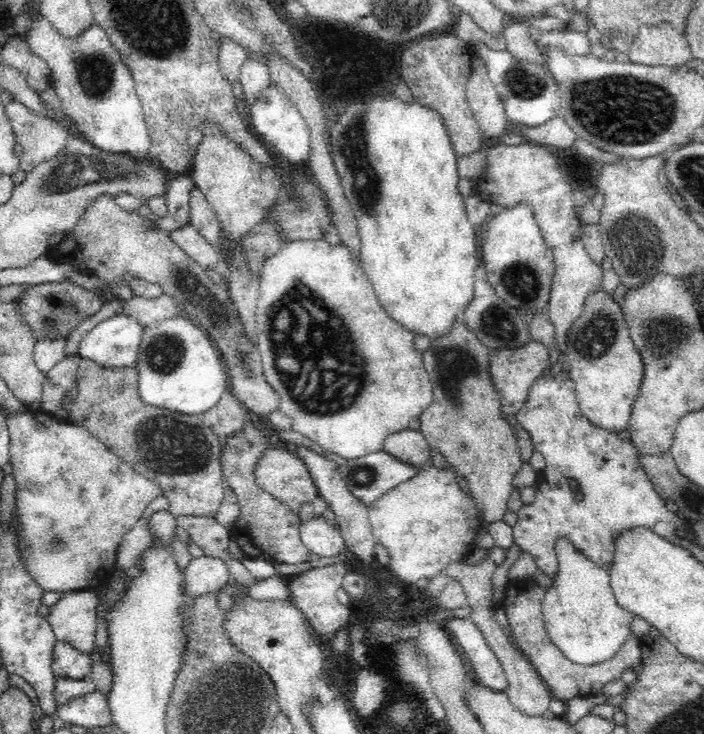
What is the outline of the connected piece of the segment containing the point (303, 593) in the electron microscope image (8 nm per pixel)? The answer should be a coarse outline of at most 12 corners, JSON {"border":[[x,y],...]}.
{"border":[[346,564],[310,568],[290,582],[290,602],[310,626],[332,638],[352,606],[336,592]]}

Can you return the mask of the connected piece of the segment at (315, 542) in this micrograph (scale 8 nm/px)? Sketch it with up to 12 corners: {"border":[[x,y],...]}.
{"border":[[324,518],[302,522],[310,556],[338,556],[346,540]]}

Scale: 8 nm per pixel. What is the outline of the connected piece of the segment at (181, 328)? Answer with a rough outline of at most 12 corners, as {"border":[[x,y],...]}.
{"border":[[188,316],[148,326],[140,398],[202,416],[228,392],[220,352]]}

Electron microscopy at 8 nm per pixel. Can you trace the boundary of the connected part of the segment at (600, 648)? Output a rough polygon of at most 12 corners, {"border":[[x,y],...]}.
{"border":[[568,540],[542,602],[546,632],[588,668],[624,648],[634,614]]}

